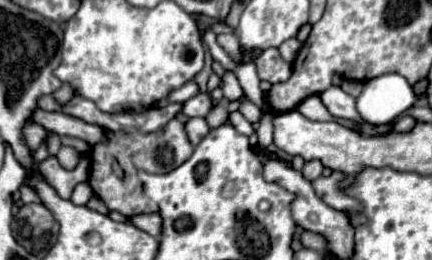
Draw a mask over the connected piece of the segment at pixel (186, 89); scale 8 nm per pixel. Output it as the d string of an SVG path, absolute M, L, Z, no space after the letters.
M189 81L189 83L181 85L179 89L167 93L163 99L155 101L155 103L151 105L151 109L161 109L161 107L165 107L165 105L169 105L169 103L183 103L183 101L187 101L189 97L193 97L193 95L197 95L197 93L199 93L197 83L195 83L195 81Z

